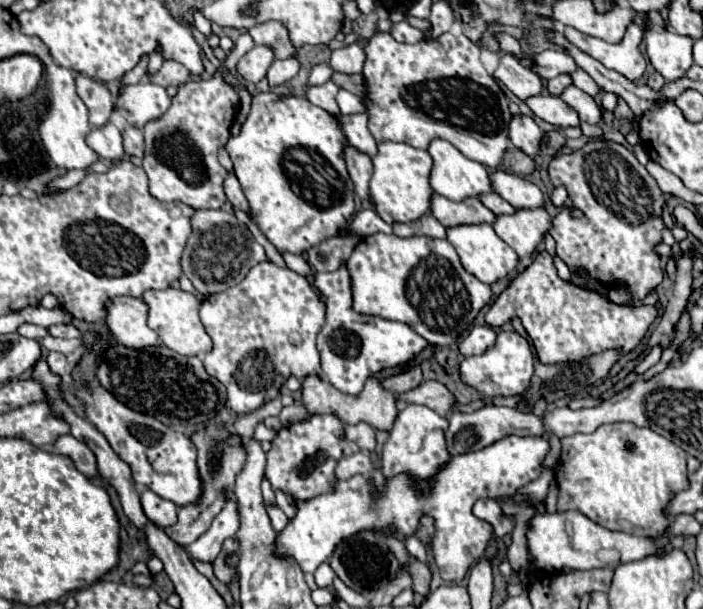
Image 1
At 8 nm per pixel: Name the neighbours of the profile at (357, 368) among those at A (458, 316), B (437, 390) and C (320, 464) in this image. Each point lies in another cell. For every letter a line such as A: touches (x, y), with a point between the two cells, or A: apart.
A: touches (378, 315)
B: apart
C: apart

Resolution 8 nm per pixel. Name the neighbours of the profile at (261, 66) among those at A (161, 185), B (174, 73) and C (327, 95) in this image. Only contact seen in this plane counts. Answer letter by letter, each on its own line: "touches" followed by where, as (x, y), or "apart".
A: touches (239, 58)
B: apart
C: apart

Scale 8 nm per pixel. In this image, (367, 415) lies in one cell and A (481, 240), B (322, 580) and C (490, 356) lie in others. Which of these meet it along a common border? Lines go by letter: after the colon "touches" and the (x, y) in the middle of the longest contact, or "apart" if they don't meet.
A: apart
B: apart
C: apart

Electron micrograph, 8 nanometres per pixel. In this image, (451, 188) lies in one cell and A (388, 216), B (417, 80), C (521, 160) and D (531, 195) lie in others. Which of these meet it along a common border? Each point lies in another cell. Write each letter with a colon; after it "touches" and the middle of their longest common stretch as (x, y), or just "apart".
A: touches (430, 170)
B: touches (457, 149)
C: apart
D: touches (490, 182)

